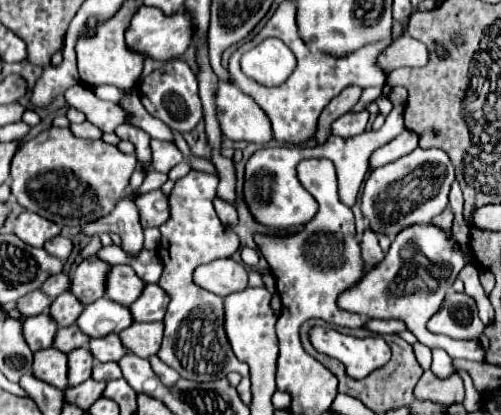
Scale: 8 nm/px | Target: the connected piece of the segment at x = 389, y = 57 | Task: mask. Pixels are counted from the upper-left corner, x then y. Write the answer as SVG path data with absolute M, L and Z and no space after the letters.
M403 35L397 43L391 43L377 57L377 65L381 65L385 73L391 73L391 69L397 67L405 67L405 65L415 67L425 63L427 63L427 47L409 35Z

